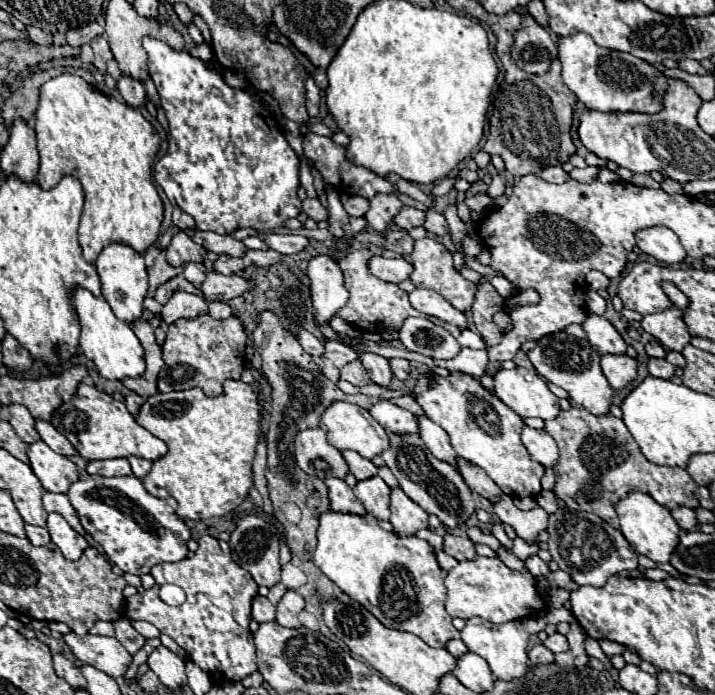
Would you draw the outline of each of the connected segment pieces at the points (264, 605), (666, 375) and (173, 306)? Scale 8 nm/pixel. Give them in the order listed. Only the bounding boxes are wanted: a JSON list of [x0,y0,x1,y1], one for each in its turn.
[[252,595,276,623],[648,359,676,379],[160,291,208,323]]

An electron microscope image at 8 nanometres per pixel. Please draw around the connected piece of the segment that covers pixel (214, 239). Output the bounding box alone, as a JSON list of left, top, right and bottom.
[192,231,248,257]

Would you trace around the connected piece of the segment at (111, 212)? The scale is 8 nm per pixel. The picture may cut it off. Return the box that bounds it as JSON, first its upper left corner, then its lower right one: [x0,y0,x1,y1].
[34,73,164,263]

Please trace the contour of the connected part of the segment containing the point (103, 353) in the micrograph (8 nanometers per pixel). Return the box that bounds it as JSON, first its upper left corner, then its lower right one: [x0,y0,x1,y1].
[74,289,144,379]

